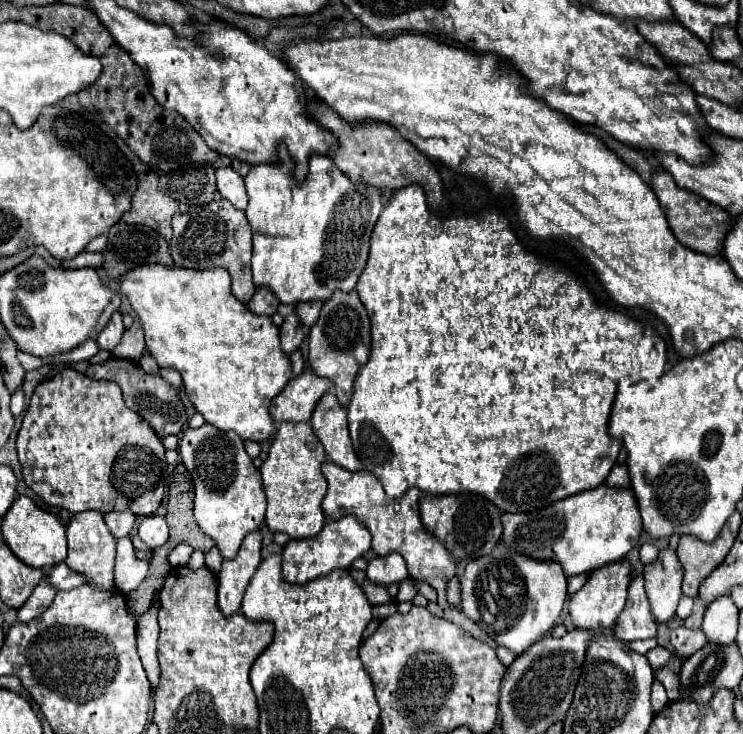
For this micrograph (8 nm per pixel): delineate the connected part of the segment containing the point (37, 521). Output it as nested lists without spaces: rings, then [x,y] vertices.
[[[20,495],[14,499],[12,507],[8,509],[8,513],[2,519],[2,539],[4,543],[18,555],[20,561],[24,561],[26,565],[44,569],[44,567],[52,567],[56,563],[62,563],[66,559],[66,531],[64,525],[58,521],[58,517],[42,511],[40,507],[36,507],[36,503],[26,497]]]

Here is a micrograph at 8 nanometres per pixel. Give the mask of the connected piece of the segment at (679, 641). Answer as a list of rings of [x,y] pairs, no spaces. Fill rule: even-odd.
[[[678,627],[678,629],[672,629],[670,639],[672,639],[672,645],[676,649],[678,659],[688,659],[690,655],[694,655],[698,649],[702,649],[706,645],[706,637],[700,629],[692,631],[692,629]]]

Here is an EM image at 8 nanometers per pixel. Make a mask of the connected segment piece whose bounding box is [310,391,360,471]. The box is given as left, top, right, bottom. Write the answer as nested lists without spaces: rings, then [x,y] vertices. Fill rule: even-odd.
[[[328,391],[316,405],[310,425],[314,435],[324,445],[326,455],[340,467],[348,471],[358,471],[360,461],[354,455],[350,435],[348,435],[348,421],[346,409],[342,409],[336,401],[336,395]]]

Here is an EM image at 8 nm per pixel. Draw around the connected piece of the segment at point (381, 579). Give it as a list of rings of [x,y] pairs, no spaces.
[[[392,553],[388,557],[376,557],[376,559],[372,559],[368,563],[366,575],[376,585],[388,587],[392,583],[402,583],[404,579],[408,579],[408,569],[406,569],[404,559],[400,555],[396,555],[396,553]]]

